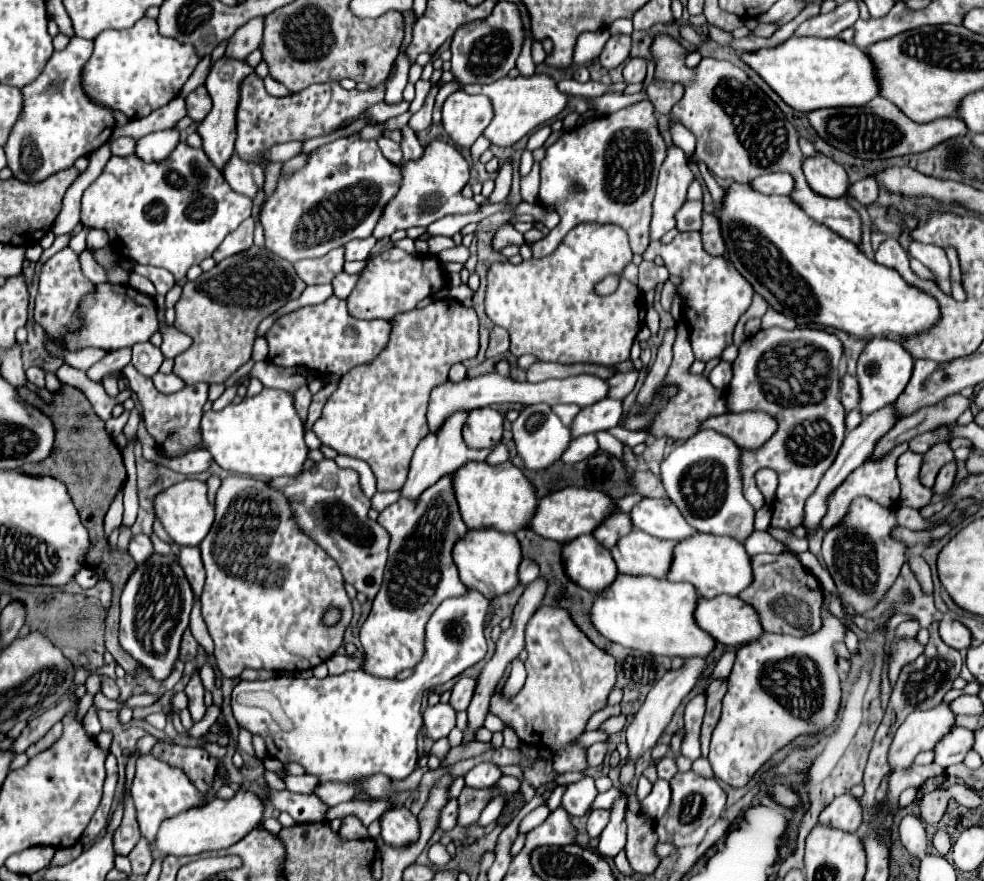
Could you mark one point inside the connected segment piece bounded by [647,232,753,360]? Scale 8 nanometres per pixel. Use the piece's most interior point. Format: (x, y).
(715, 295)

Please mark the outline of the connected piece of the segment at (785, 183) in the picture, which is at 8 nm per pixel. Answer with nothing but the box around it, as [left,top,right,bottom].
[749,172,793,196]

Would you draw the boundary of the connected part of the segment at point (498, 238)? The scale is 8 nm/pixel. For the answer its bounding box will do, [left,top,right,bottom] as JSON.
[493,222,525,252]

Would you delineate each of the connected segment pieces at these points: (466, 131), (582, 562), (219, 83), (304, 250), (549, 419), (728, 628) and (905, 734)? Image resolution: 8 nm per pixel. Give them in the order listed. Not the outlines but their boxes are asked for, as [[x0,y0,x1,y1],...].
[[443,90,493,152],[563,534,619,594],[197,58,253,170],[261,134,403,262],[513,404,571,472],[695,596,763,646],[889,704,955,772]]

